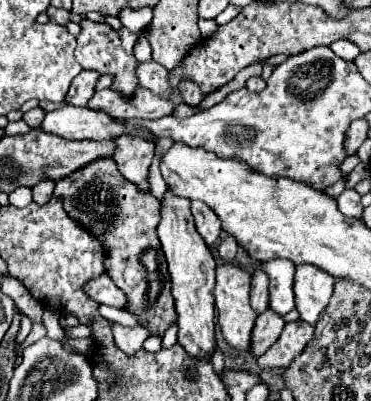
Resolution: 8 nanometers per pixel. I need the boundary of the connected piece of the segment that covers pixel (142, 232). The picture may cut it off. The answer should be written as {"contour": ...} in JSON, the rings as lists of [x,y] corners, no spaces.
{"contour":[[[113,159],[91,163],[91,167],[83,167],[83,171],[75,171],[75,175],[57,181],[53,195],[63,201],[63,209],[73,221],[101,241],[107,275],[127,297],[125,309],[137,315],[139,325],[149,329],[151,335],[163,337],[163,333],[175,323],[175,301],[171,299],[167,263],[157,237],[157,225],[161,219],[159,201],[151,193],[139,195],[135,185],[123,179]]]}

